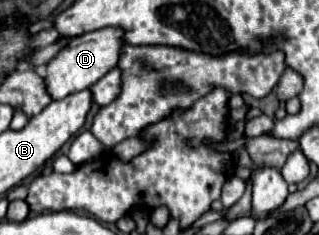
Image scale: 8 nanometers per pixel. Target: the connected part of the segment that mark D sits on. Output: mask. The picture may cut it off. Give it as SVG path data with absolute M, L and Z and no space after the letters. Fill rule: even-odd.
M95 30L89 34L81 34L77 38L71 38L57 54L55 58L49 60L45 66L45 90L51 96L51 100L63 100L69 94L87 90L93 82L103 78L111 68L117 66L119 58L119 48L121 48L121 38L117 38L117 30Z

